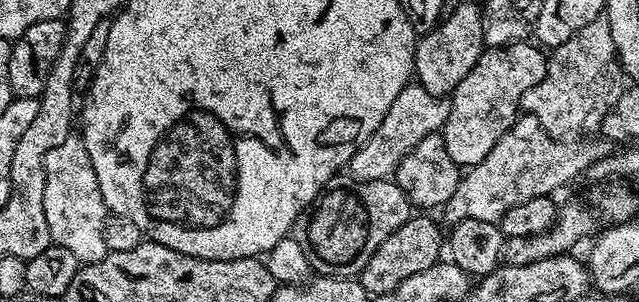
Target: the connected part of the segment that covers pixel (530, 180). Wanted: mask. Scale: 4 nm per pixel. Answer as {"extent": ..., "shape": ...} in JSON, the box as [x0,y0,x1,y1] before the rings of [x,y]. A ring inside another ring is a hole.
{"extent":[441,113,613,224],"shape":[[[520,113],[512,126],[493,144],[493,152],[477,165],[470,167],[460,177],[457,192],[449,196],[441,214],[447,224],[461,220],[485,220],[499,223],[511,208],[525,204],[537,196],[551,196],[566,182],[586,175],[597,160],[612,153],[613,146],[602,136],[587,136],[582,140],[560,140],[549,136],[537,120],[537,116]]]}

